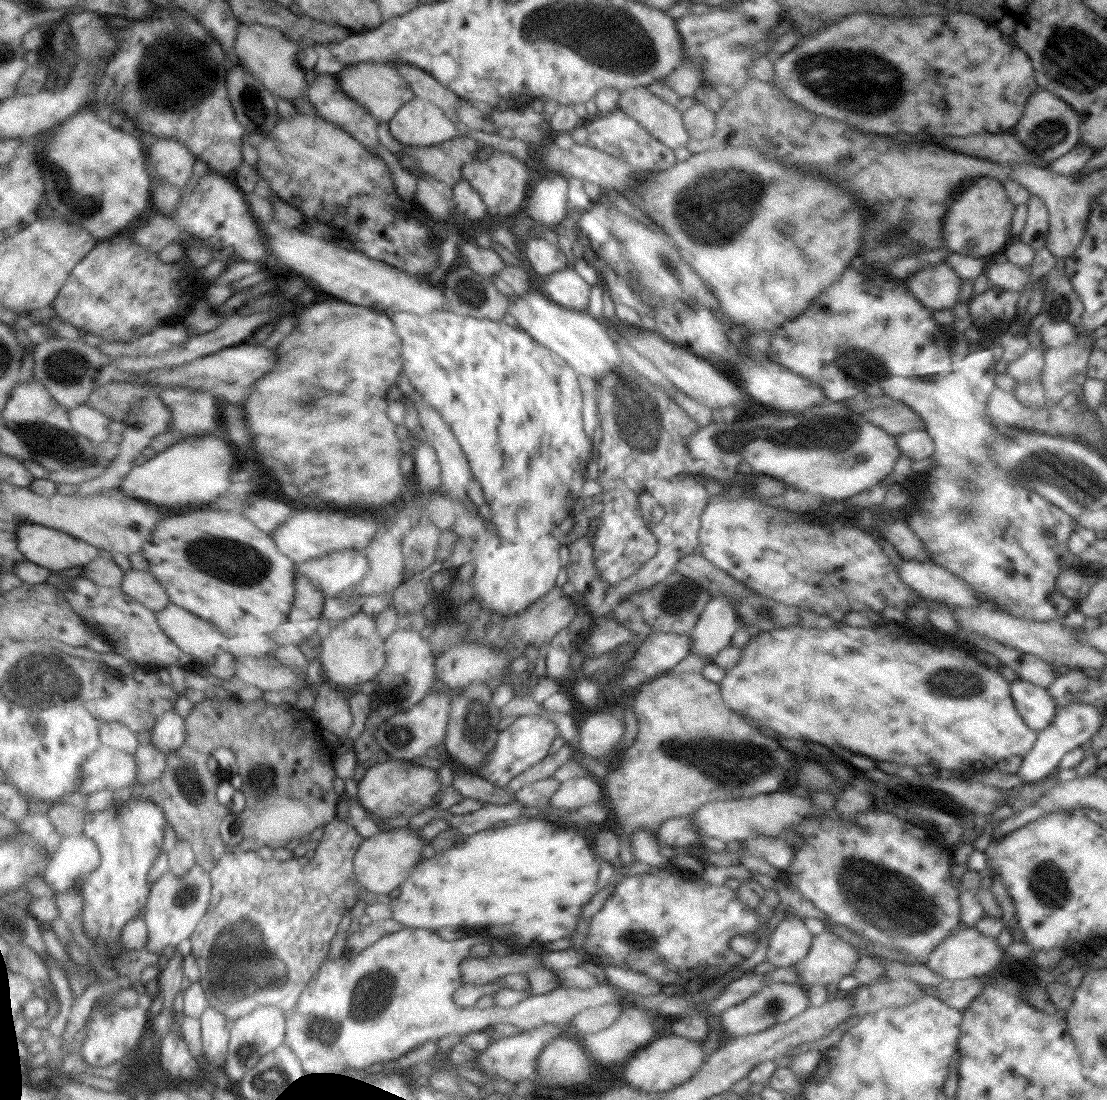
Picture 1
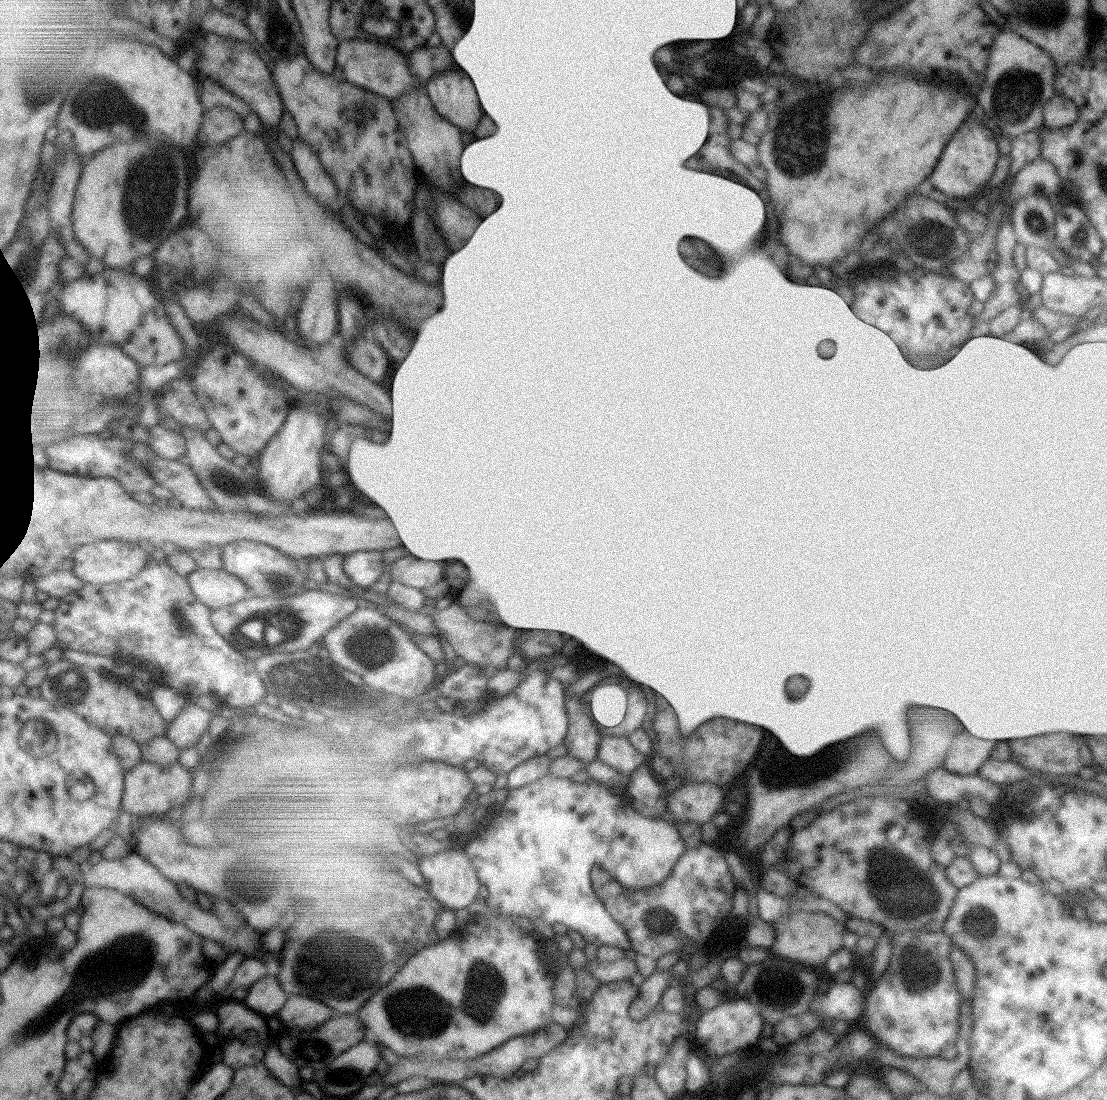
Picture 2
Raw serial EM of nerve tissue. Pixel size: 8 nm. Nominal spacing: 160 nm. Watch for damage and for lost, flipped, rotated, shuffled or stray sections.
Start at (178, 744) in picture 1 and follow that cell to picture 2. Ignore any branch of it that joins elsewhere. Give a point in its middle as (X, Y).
(185, 731)

